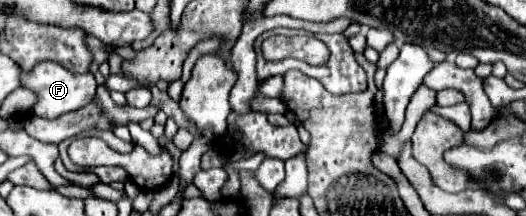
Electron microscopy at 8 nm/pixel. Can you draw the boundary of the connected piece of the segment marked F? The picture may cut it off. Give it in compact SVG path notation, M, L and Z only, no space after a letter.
M38 62L32 70L20 70L20 86L32 90L38 98L34 104L34 114L42 118L56 118L66 112L78 110L92 102L96 94L96 80L92 74L72 74L64 66L58 66L56 62Z

